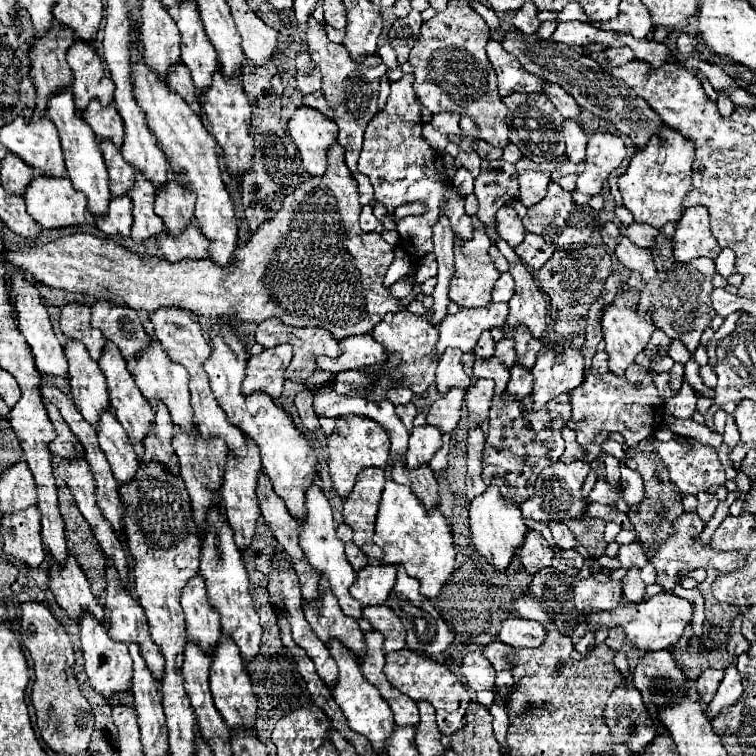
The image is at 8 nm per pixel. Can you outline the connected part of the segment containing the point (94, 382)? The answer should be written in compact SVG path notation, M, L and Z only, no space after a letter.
M66 338L64 356L68 360L72 400L86 422L96 426L104 408L110 406L106 394L106 378L98 364L90 358L86 346L74 338Z

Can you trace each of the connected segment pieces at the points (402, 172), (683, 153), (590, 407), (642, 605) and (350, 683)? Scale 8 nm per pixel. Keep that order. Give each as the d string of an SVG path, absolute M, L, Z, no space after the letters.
M404 74L402 80L390 84L390 96L384 106L368 122L364 134L364 148L360 152L358 170L370 176L370 182L376 192L376 202L384 204L390 214L406 202L424 202L426 214L406 216L396 222L396 230L402 242L408 246L408 256L418 262L424 254L432 252L432 226L442 210L442 194L446 192L446 169L440 154L436 154L428 142L422 138L422 120L420 104L414 96L414 74Z
M662 126L648 144L634 154L626 172L618 178L624 206L634 214L636 222L662 228L666 222L678 222L682 216L682 200L692 190L694 146L686 136L670 126Z
M596 352L590 372L578 390L570 392L572 418L568 426L576 432L578 444L590 444L600 434L622 434L630 448L638 446L644 438L650 438L664 420L664 400L658 396L650 374L642 366L630 366L622 378L614 378L608 366L608 354Z
M660 592L656 596L652 596L650 600L646 602L636 602L636 604L620 604L618 610L612 610L612 612L590 612L590 614L584 614L584 612L576 612L576 610L570 610L564 614L562 618L562 624L568 626L568 628L576 628L580 624L586 624L592 632L598 632L602 628L606 630L612 630L612 628L622 628L626 638L640 650L640 652L654 652L654 650L666 650L670 646L674 646L678 642L678 638L682 636L684 632L684 626L692 620L692 602L684 600L684 598L678 598L674 594L668 594L668 592Z
M330 640L328 642L328 650L330 650L330 656L336 660L338 664L338 680L334 686L330 686L330 692L332 692L332 698L336 700L336 704L342 708L344 716L348 718L348 724L354 732L360 732L364 734L372 748L376 752L384 752L386 748L386 738L390 734L390 728L394 728L394 718L390 714L390 706L388 702L380 696L378 688L374 684L370 684L362 672L358 670L358 662L354 660L354 656L350 654L350 650L340 642L340 640Z

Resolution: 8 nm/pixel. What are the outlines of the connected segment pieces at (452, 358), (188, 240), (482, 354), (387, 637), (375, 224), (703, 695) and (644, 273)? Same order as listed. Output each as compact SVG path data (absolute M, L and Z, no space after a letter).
M446 350L444 356L438 360L436 388L440 390L440 394L446 394L454 386L458 386L458 388L470 386L470 378L462 366L462 352L460 350Z
M190 222L180 236L172 236L168 230L156 236L156 242L164 254L166 260L178 262L184 258L204 258L206 256L206 238L196 228L194 222Z
M486 330L486 332L478 338L476 348L474 348L474 354L476 354L478 358L490 358L490 356L494 356L494 340L492 340L492 336L490 336L490 330Z
M364 606L362 616L384 634L384 652L396 652L406 648L406 630L400 618L388 606Z
M362 206L362 212L360 212L360 226L364 232L382 232L384 226L382 222L374 216L372 212L372 206Z
M708 668L708 670L704 670L704 672L700 674L700 678L696 680L696 684L698 684L698 694L700 694L700 700L702 700L704 704L710 704L710 702L712 702L714 694L716 694L716 688L718 688L718 684L720 684L720 680L722 680L722 674L724 674L724 670Z
M620 224L620 236L622 240L618 242L616 246L616 256L618 260L632 272L638 272L642 276L642 282L648 282L656 276L656 266L654 266L654 260L652 260L652 254L648 248L638 248L634 246L630 240L624 238L622 234L622 224Z

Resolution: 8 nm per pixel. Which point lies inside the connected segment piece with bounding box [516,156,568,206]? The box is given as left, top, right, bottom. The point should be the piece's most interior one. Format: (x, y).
(534, 178)

